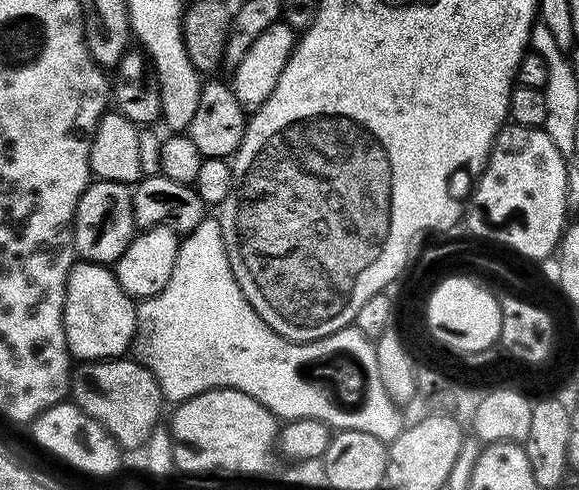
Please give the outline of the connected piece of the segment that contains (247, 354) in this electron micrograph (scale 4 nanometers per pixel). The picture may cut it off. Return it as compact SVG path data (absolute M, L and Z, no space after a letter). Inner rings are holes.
M205 217L191 233L184 235L180 239L177 247L175 268L171 268L171 280L167 280L167 288L163 288L163 292L159 292L155 297L144 299L140 303L137 312L137 321L139 323L140 337L142 339L145 337L145 355L143 355L143 361L155 376L155 380L161 389L161 397L166 403L173 402L172 404L180 404L186 402L189 398L194 398L196 394L202 394L204 390L228 388L230 390L238 390L239 392L247 392L247 396L259 400L259 404L263 404L281 420L299 418L319 420L325 422L330 428L336 428L337 430L371 432L371 436L375 436L387 444L401 435L403 421L401 422L401 414L397 411L400 409L398 403L394 402L393 398L387 392L387 388L383 388L383 380L379 380L377 347L371 341L370 335L357 329L356 325L345 326L339 332L328 334L326 338L316 338L313 342L292 342L290 338L284 338L275 333L261 319L259 312L255 312L255 308L251 308L247 296L243 296L243 292L231 272L231 260L227 256L227 248L223 240L221 224L216 217Z

